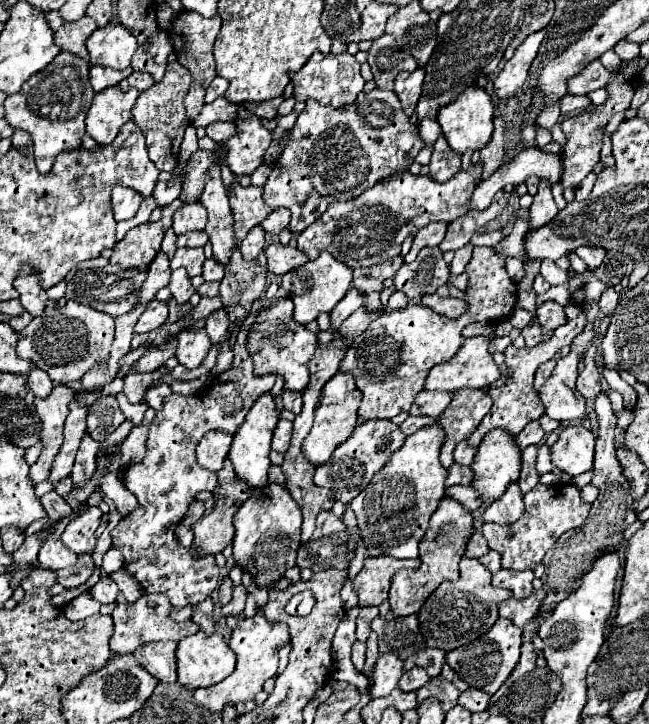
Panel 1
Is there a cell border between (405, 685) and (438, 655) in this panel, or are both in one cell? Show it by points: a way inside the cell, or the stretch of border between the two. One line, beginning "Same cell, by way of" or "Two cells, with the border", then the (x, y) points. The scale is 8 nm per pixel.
Two cells, with the border (404, 673), (409, 672), (415, 666), (422, 666), (431, 678)

